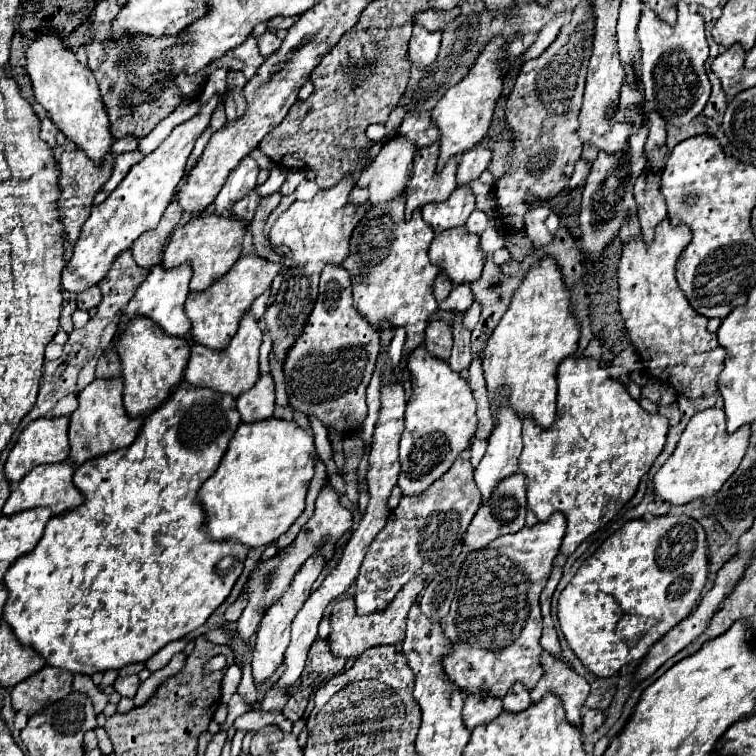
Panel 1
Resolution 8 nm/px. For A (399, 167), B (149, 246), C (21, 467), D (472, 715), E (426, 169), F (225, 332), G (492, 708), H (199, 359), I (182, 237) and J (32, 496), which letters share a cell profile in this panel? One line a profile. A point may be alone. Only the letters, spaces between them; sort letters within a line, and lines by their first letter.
A
B
C
D G
E
F
H
I
J

